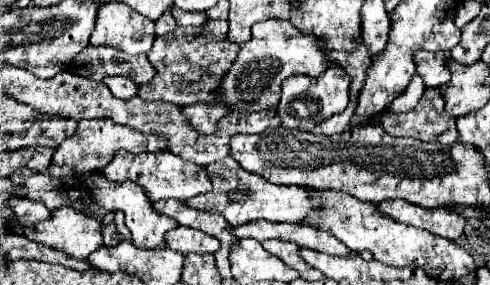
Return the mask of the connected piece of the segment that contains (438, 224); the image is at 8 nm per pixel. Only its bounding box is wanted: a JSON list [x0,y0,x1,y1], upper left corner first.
[376,200,466,242]

